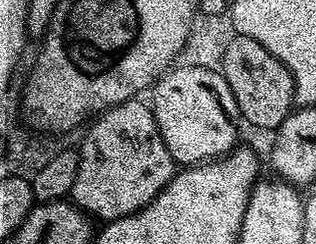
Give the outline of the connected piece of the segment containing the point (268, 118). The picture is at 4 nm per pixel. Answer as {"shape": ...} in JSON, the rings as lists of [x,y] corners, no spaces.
{"shape":[[[233,35],[218,71],[226,78],[230,94],[234,94],[234,102],[238,102],[240,118],[245,125],[253,124],[256,128],[275,130],[294,111],[296,95],[290,70],[286,70],[286,66],[282,66],[282,62],[278,62],[278,58],[274,58],[266,46],[254,42],[254,38]]]}

